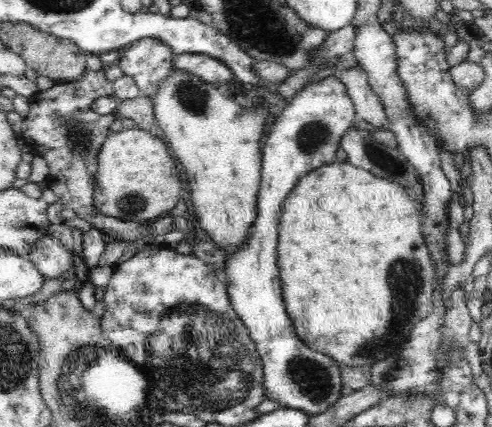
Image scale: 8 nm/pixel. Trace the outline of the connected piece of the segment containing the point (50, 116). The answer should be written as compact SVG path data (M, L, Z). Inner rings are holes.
M104 68L98 71L86 69L80 77L73 81L54 82L53 86L47 90L34 90L32 96L28 98L30 110L24 118L19 137L25 140L29 149L34 150L36 154L42 156L48 162L49 174L45 183L54 191L56 200L62 203L64 209L72 208L76 216L90 222L94 228L101 230L102 234L105 234L108 238L127 241L129 244L144 237L143 225L136 226L133 222L106 216L94 206L94 176L98 166L98 152L106 137L111 134L110 126L117 117L115 113L100 115L92 110L92 102L96 98L102 98L102 96L114 97L113 83L106 78Z

